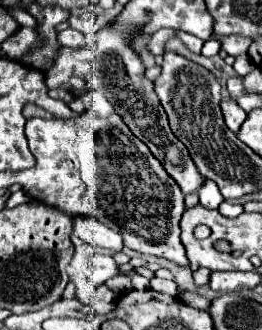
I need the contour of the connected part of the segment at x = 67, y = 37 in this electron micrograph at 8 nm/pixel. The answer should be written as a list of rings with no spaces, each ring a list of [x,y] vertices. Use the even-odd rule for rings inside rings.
[[[65,29],[65,31],[59,31],[59,43],[63,47],[83,47],[85,37],[75,29]]]

